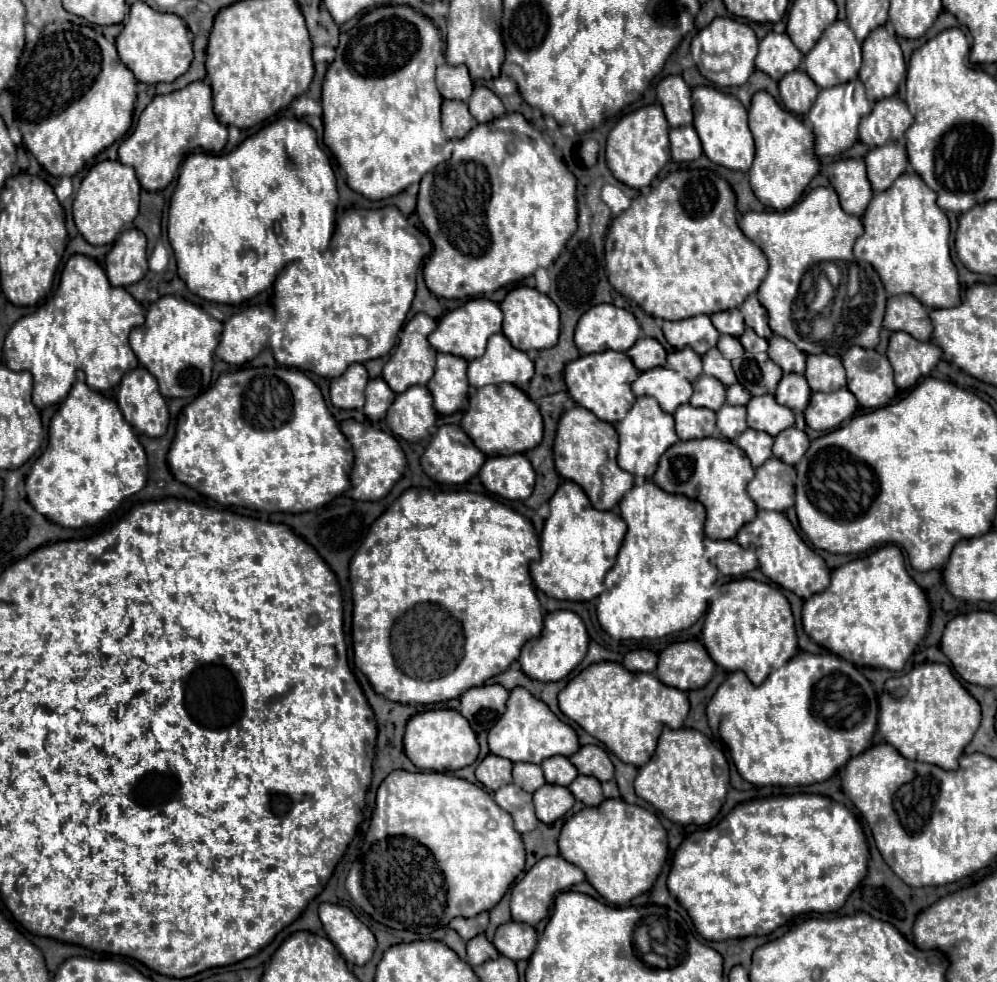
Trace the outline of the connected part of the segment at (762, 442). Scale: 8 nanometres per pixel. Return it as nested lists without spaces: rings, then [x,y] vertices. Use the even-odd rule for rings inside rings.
[[[747,429],[737,437],[737,445],[747,453],[753,467],[759,467],[771,457],[773,437],[769,433],[759,433],[757,429]]]

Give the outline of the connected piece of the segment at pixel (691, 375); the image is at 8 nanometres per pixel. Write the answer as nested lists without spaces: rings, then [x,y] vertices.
[[[691,347],[681,349],[681,351],[673,351],[667,355],[667,367],[675,369],[687,381],[693,383],[701,375],[701,357]]]

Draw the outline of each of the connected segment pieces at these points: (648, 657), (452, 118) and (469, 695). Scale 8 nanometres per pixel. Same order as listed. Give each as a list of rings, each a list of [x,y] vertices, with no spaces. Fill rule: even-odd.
[[[635,649],[635,651],[629,651],[625,655],[623,665],[629,671],[645,671],[645,673],[651,673],[657,667],[657,655],[653,651],[649,651],[649,649]]]
[[[445,99],[441,105],[441,121],[443,121],[443,131],[449,139],[465,137],[475,127],[475,119],[471,117],[465,101]]]
[[[499,683],[479,685],[475,689],[467,689],[467,693],[461,695],[459,711],[475,733],[489,731],[503,715],[507,697],[509,691]]]

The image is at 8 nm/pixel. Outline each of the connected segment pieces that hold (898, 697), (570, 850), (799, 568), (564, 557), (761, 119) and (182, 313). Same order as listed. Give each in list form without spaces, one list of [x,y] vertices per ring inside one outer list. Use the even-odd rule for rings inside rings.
[[[921,663],[901,677],[885,683],[879,697],[879,733],[903,757],[957,769],[959,755],[975,735],[981,721],[979,701],[959,683],[945,663]]]
[[[605,799],[601,805],[583,807],[567,819],[559,835],[559,853],[583,869],[597,893],[615,905],[649,891],[670,855],[667,831],[657,815],[623,799]]]
[[[759,511],[751,523],[747,523],[747,525],[743,525],[743,529],[739,529],[735,541],[739,541],[739,545],[743,545],[743,547],[755,545],[755,553],[757,553],[761,571],[773,583],[781,585],[783,589],[793,591],[801,599],[807,599],[807,597],[827,589],[827,585],[829,585],[829,569],[827,569],[823,557],[817,555],[801,539],[801,535],[795,531],[791,521],[779,511]]]
[[[563,481],[549,499],[549,517],[541,533],[541,559],[531,563],[535,587],[555,599],[591,601],[603,593],[605,573],[615,563],[627,525],[615,511],[599,511],[573,481]]]
[[[757,91],[753,95],[751,107],[749,107],[749,127],[755,137],[755,161],[749,169],[751,189],[763,205],[773,207],[777,211],[789,209],[791,205],[795,205],[795,201],[799,201],[805,187],[815,177],[815,173],[819,171],[819,165],[821,165],[819,161],[815,161],[815,157],[811,157],[811,149],[815,149],[815,137],[811,137],[811,127],[805,125],[801,119],[797,119],[793,113],[779,107],[779,103],[767,91]]]
[[[165,295],[149,307],[145,325],[131,331],[129,343],[139,363],[157,377],[163,397],[197,397],[209,389],[213,353],[219,345],[221,331],[223,323],[213,319],[199,305]]]

